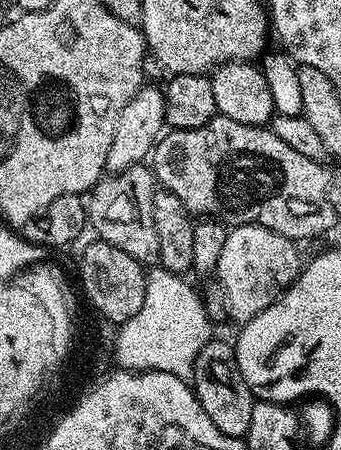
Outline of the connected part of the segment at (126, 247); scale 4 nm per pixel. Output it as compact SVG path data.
M138 165L106 174L94 185L87 199L87 223L96 238L102 243L115 245L115 249L123 249L123 253L135 257L142 265L152 264L159 253L159 233L155 233L155 216L151 214L154 190L155 176L152 170L148 166Z

